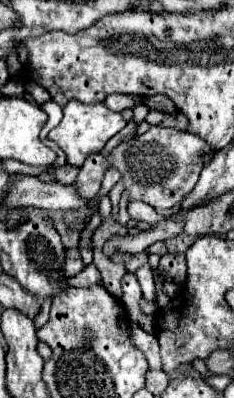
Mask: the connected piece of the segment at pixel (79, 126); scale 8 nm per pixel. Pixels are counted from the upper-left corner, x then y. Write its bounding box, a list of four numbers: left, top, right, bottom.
[48,100,126,166]

